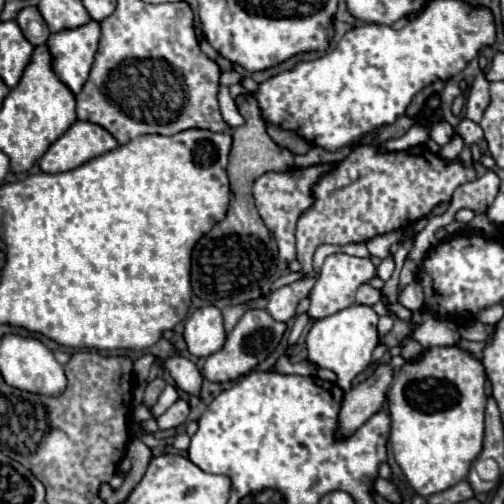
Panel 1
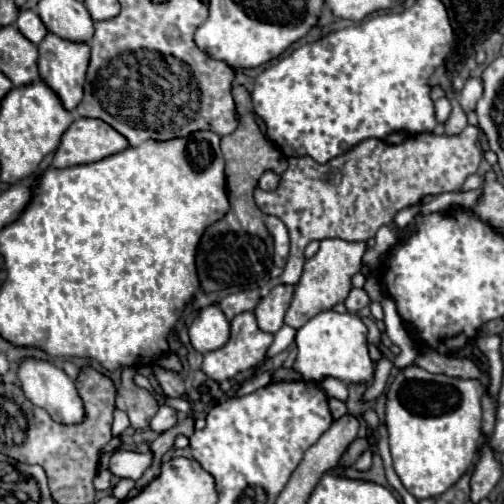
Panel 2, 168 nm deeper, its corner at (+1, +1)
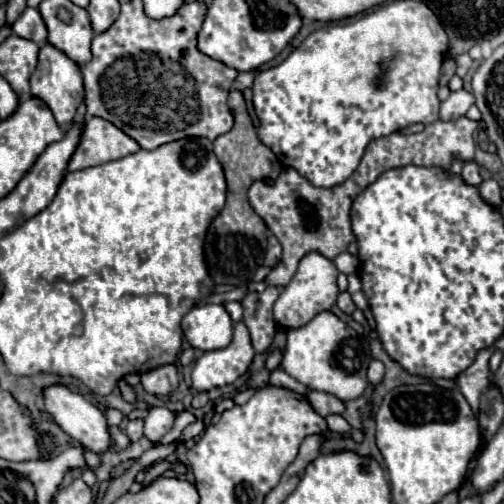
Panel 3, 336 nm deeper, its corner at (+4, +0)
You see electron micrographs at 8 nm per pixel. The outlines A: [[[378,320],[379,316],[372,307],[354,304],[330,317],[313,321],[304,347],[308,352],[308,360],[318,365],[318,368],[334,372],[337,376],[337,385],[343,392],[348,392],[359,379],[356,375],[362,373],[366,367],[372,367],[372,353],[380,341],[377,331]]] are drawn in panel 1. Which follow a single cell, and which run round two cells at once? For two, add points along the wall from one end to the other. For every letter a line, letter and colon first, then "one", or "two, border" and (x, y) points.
A: one

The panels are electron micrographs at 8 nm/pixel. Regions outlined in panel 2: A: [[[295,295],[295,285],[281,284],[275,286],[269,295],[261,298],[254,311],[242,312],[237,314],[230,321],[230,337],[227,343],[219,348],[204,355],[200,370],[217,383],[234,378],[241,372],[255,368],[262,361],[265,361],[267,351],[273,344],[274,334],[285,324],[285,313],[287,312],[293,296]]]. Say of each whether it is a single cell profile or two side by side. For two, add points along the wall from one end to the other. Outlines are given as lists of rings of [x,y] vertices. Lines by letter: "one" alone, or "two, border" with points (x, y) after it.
A: two, border (254, 311), (256, 323), (263, 330), (272, 333)

